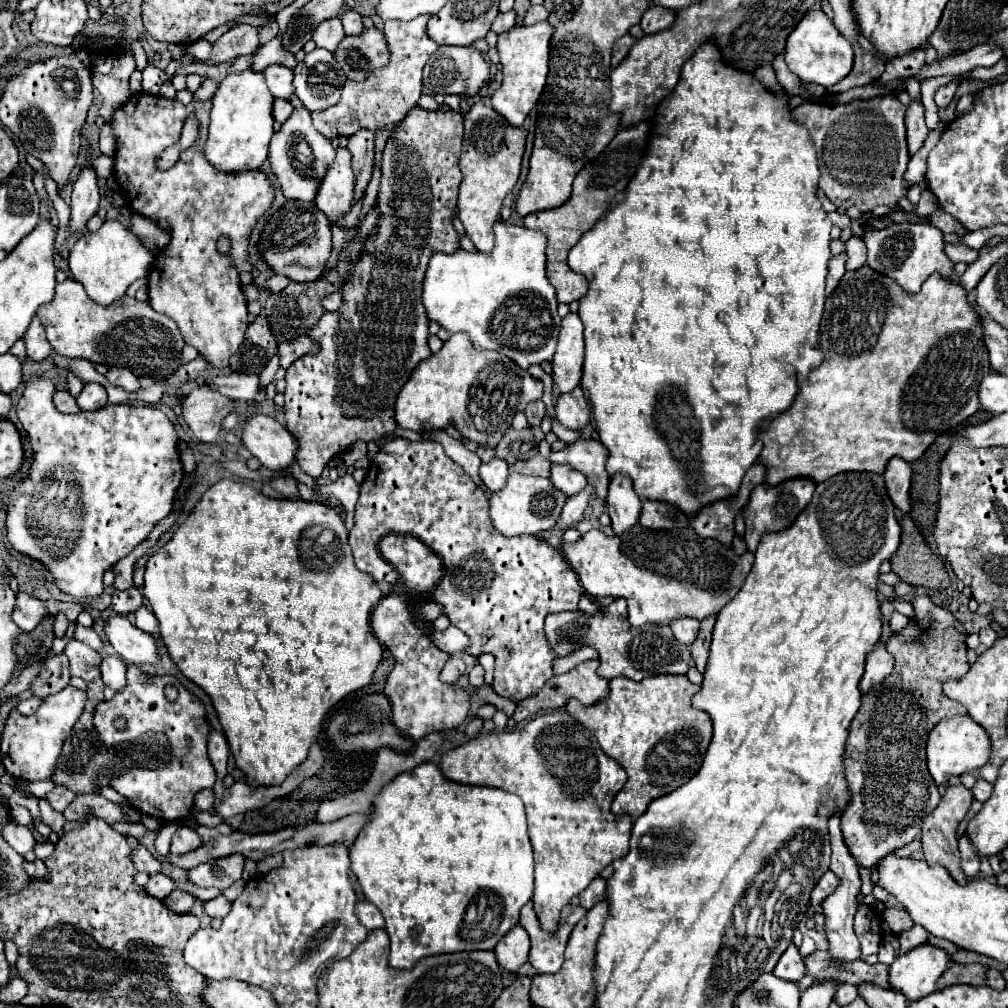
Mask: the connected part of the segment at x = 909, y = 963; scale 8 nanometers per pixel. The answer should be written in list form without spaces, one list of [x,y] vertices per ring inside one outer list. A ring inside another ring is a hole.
[[[929,942],[915,946],[909,954],[901,954],[889,966],[889,982],[893,990],[901,990],[909,1002],[919,1000],[935,990],[935,982],[949,968],[951,956]]]

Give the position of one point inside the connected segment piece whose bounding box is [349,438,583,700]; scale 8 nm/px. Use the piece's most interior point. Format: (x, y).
(498, 590)

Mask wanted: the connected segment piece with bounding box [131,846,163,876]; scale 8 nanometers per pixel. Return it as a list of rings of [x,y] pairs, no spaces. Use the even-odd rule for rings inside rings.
[[[139,846],[137,852],[131,852],[131,856],[133,856],[135,868],[137,868],[139,872],[145,872],[145,874],[149,874],[149,876],[153,876],[153,874],[161,874],[163,864],[161,864],[155,856],[151,856],[149,850],[147,850],[145,846]]]

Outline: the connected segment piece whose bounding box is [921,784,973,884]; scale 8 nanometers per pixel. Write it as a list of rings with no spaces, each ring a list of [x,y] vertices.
[[[949,786],[945,796],[941,798],[939,806],[925,818],[923,822],[923,830],[921,830],[921,838],[923,838],[923,852],[925,852],[925,860],[929,862],[929,866],[943,866],[949,870],[949,874],[965,884],[967,882],[967,876],[965,872],[961,870],[961,852],[959,852],[959,846],[957,846],[957,826],[959,822],[965,818],[967,810],[971,808],[973,804],[973,794],[971,790],[967,790],[965,786]]]

